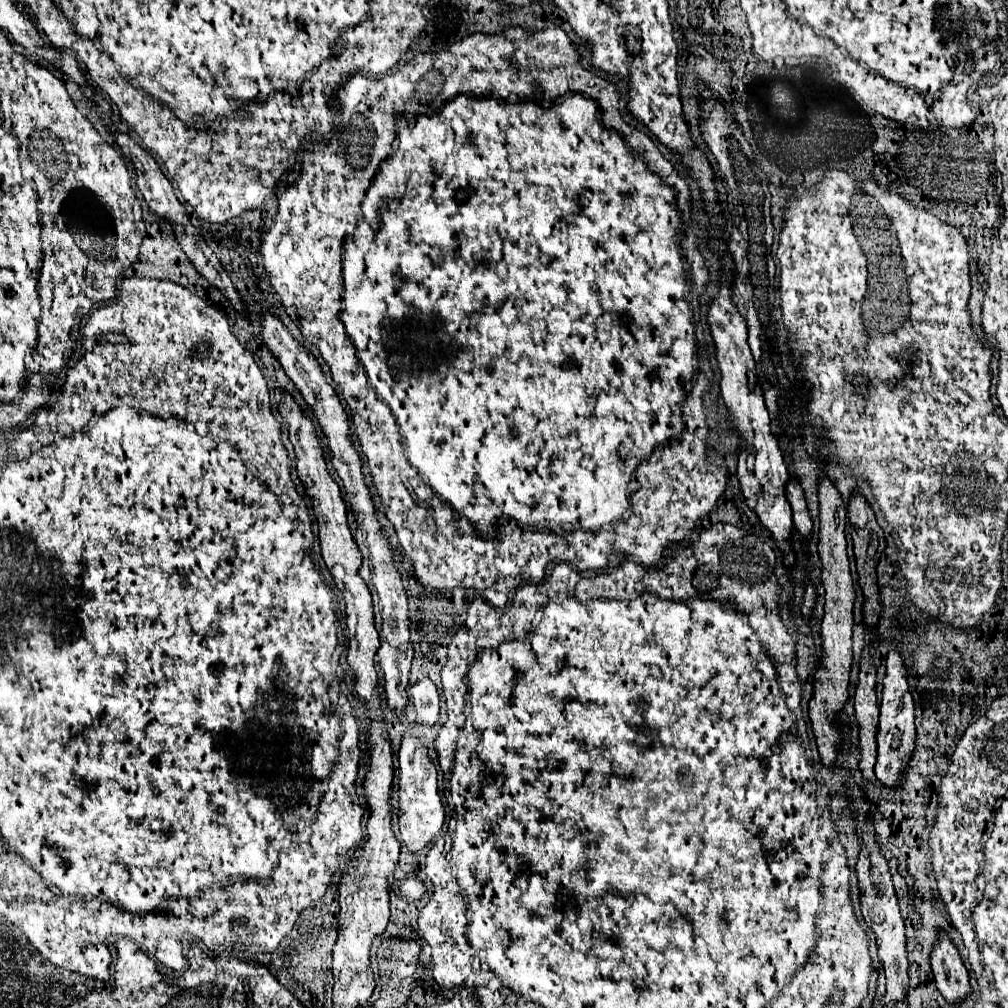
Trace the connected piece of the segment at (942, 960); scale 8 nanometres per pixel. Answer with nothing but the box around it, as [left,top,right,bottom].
[931,931,971,1001]

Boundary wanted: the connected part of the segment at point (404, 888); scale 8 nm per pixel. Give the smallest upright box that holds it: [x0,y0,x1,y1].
[401,873,425,901]

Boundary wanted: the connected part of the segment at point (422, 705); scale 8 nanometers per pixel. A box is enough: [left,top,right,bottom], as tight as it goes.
[409,679,439,725]

